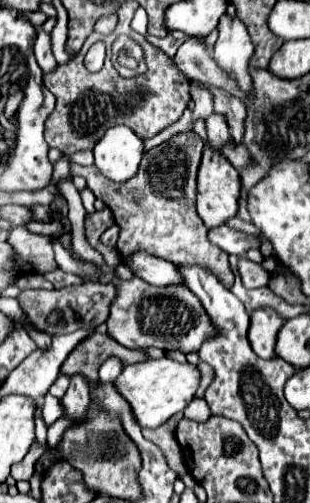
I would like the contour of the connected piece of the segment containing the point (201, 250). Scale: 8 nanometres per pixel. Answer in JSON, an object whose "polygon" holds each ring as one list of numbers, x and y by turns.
{"polygon":[[188,130,172,136,168,142,152,150,146,150,136,176,128,182,110,182,110,178,104,178,94,164,72,164,72,176,84,176,96,198,112,210,114,220,120,226,116,248,122,258,130,258,134,252,148,252,178,266,204,266,220,278,226,288,232,288,234,272,230,268,228,254,208,240,208,228,196,214,196,178,202,150,204,142,194,130]]}

